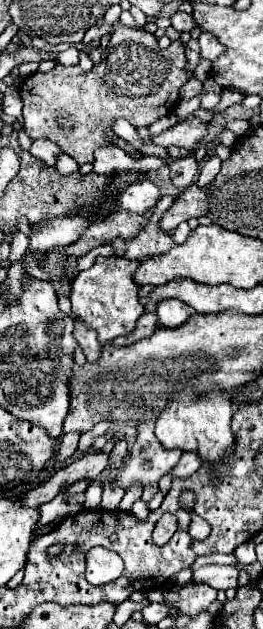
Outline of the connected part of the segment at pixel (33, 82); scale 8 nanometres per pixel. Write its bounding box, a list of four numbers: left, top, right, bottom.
[20,21,185,165]

